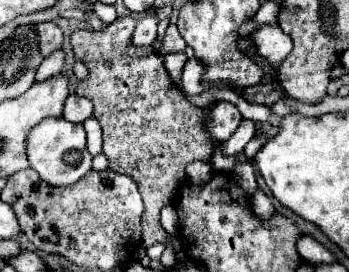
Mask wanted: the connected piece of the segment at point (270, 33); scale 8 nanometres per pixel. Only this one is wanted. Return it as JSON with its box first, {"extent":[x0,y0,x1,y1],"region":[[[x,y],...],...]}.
{"extent":[249,24,293,92],"region":[[[261,24],[261,26],[257,26],[257,30],[253,30],[249,34],[249,40],[253,42],[255,52],[259,56],[263,56],[269,62],[269,66],[273,68],[273,82],[277,84],[277,88],[281,92],[285,92],[283,86],[279,84],[277,70],[279,70],[281,62],[289,56],[291,48],[293,48],[291,38],[277,24]]]}

